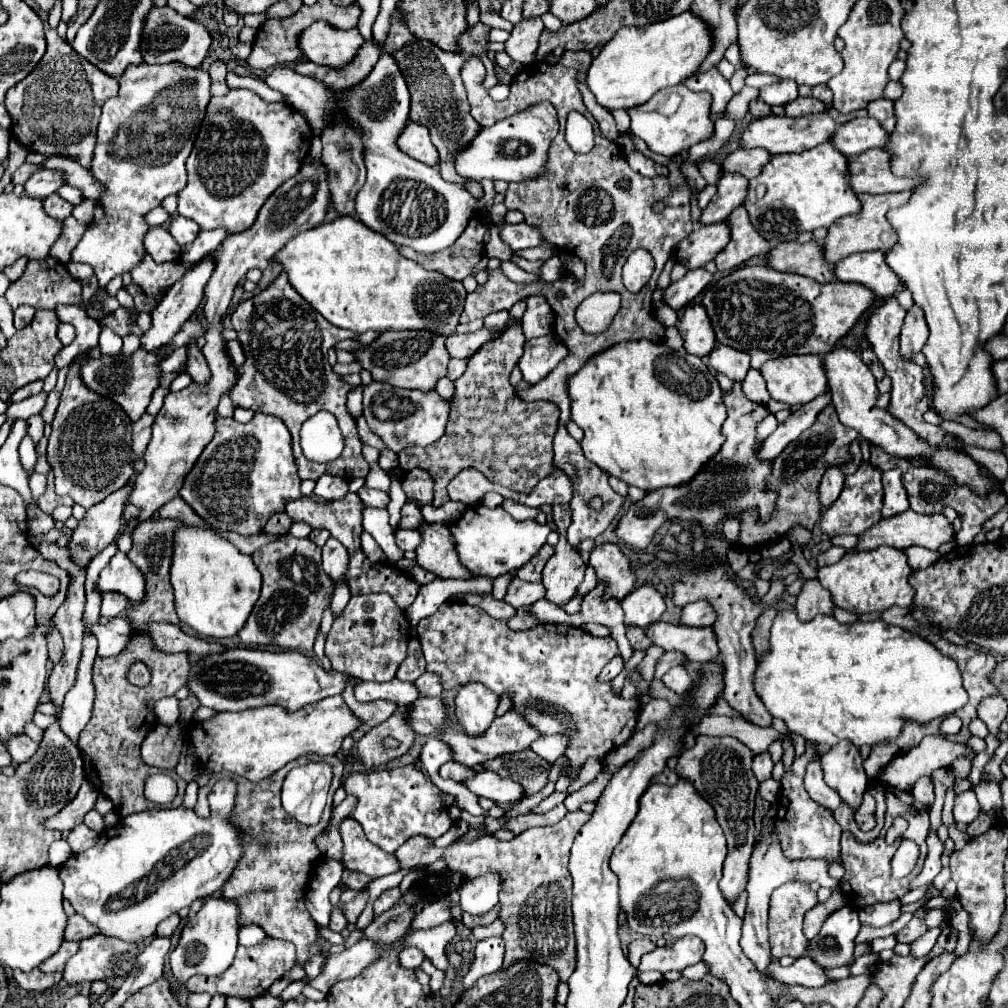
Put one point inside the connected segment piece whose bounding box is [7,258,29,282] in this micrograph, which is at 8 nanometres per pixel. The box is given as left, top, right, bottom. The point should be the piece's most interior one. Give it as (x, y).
(15, 270)

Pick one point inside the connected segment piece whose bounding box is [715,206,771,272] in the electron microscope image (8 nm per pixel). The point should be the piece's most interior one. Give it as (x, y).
(745, 243)

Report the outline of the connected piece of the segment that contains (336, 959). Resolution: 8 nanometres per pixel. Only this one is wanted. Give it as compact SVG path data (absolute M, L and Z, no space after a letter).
M361 940L355 946L351 946L349 950L341 950L341 952L329 954L325 958L321 974L315 976L315 978L305 976L303 980L311 988L327 992L335 982L347 980L347 978L353 978L355 974L359 974L359 970L367 968L375 958L379 958L381 952L383 950L379 950L373 942Z

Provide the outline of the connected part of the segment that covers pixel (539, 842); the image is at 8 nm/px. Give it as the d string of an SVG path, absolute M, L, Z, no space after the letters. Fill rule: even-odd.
M575 810L567 816L543 828L531 828L511 842L497 842L493 836L483 834L473 842L455 842L447 848L435 848L429 838L409 838L397 852L399 866L409 870L417 864L433 864L435 860L447 860L449 870L463 870L465 878L477 878L485 872L497 872L501 876L499 918L505 922L503 942L505 960L501 972L519 960L533 960L551 966L561 982L569 980L575 970L575 934L571 922L571 874L567 870L569 850L579 834L581 826L591 816ZM533 898L533 904L529 900Z

